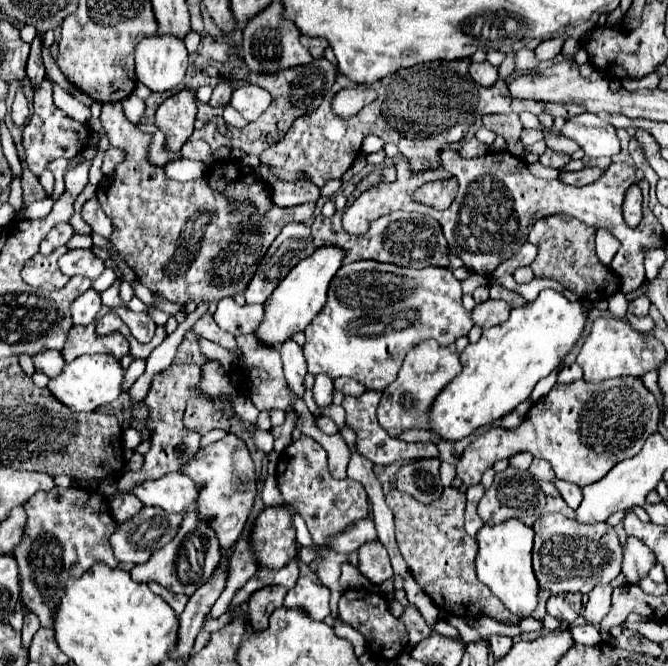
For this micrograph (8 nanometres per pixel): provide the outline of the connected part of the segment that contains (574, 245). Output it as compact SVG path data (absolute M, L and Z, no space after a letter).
M568 216L536 220L528 234L528 242L538 246L538 256L532 262L534 278L554 278L566 290L574 292L580 300L586 302L604 300L616 294L620 290L620 276L602 266L600 260L596 258L594 232L596 232L594 228Z

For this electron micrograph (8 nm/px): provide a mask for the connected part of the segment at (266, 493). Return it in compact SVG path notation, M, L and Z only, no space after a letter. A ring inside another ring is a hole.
M272 464L268 468L268 478L264 480L264 486L262 486L262 502L264 502L264 506L284 504L282 494L280 494L278 484L276 484L276 476L274 476L274 470L272 470Z

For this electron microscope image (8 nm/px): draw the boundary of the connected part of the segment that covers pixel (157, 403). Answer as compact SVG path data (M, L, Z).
M172 364L164 372L156 374L150 382L150 390L144 398L144 406L148 408L148 420L144 428L152 432L150 450L144 454L144 466L138 472L132 472L132 480L144 482L164 476L166 472L178 472L182 462L190 460L198 448L200 448L200 434L184 428L183 414L186 409L186 402L190 398L202 397L212 400L210 396L194 390L196 382L200 382L200 366L188 366L188 364Z

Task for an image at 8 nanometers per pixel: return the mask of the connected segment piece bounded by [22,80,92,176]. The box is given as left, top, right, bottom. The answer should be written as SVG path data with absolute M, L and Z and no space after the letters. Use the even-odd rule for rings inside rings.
M42 82L38 88L38 94L34 94L32 102L32 114L30 120L22 132L22 144L26 150L26 164L31 172L36 176L40 175L46 169L48 162L56 158L74 158L80 154L92 138L92 128L88 124L82 124L64 112L60 112L54 102L52 102L52 84Z

